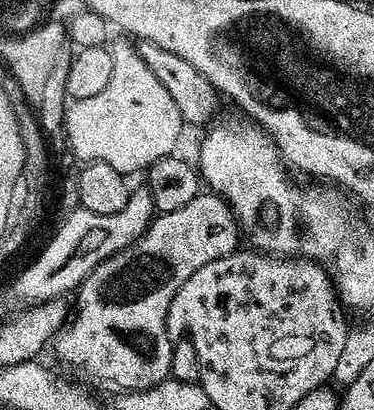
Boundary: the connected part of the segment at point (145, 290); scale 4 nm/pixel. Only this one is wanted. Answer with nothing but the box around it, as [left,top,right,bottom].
[51,192,239,392]

